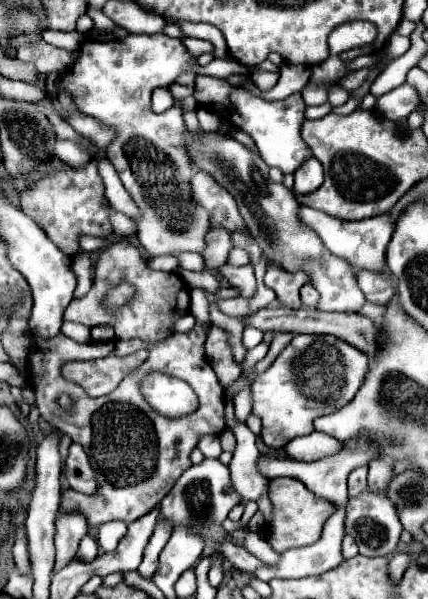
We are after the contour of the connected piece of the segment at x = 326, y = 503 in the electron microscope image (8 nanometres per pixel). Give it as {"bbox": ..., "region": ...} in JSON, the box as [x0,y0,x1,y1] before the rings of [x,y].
{"bbox":[268,478,336,553],"region":[[[274,478],[274,480],[270,480],[270,500],[274,504],[274,518],[270,522],[268,542],[278,553],[316,542],[322,534],[324,522],[332,516],[332,512],[336,512],[336,508],[332,508],[330,500],[316,496],[296,478]]]}

